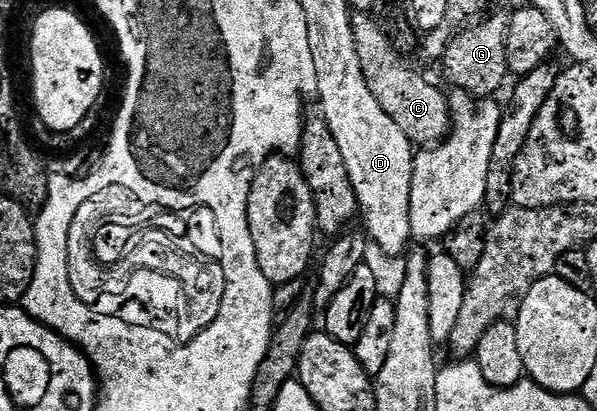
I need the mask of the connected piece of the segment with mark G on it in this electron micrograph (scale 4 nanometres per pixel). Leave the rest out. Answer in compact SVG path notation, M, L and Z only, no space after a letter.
M486 16L472 27L462 29L447 47L443 58L445 77L453 84L452 88L463 93L470 93L472 97L478 99L489 99L497 95L493 93L499 92L505 77L510 76L507 63L509 22L504 16L502 18L493 16Z

